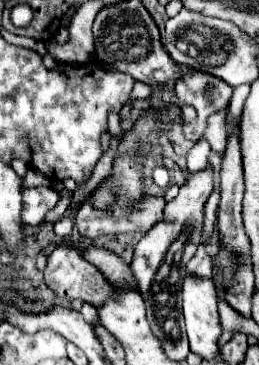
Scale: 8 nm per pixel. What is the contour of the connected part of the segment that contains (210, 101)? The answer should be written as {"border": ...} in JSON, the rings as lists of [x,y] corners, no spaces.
{"border":[[[190,70],[184,74],[184,78],[178,78],[174,90],[180,104],[194,106],[198,112],[196,122],[184,126],[184,136],[192,142],[198,142],[202,138],[208,116],[224,110],[232,98],[232,86],[228,86],[222,78],[204,74],[202,70]]]}

